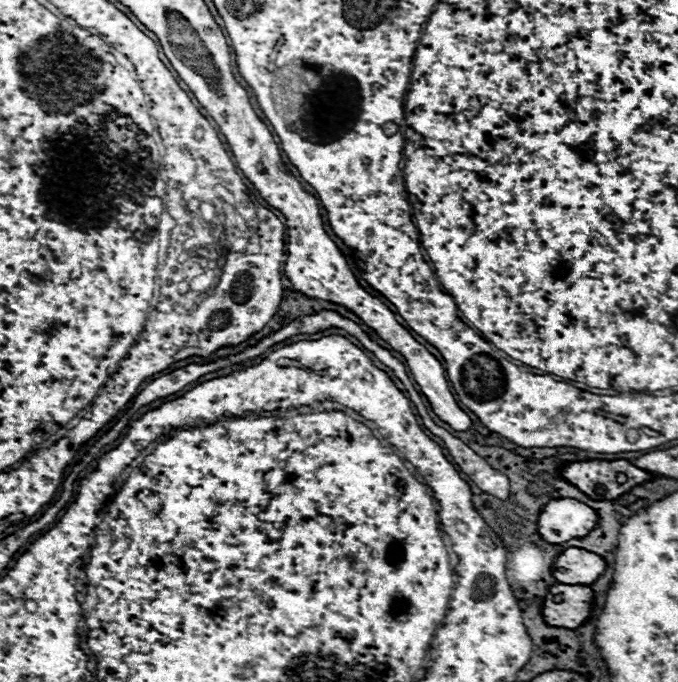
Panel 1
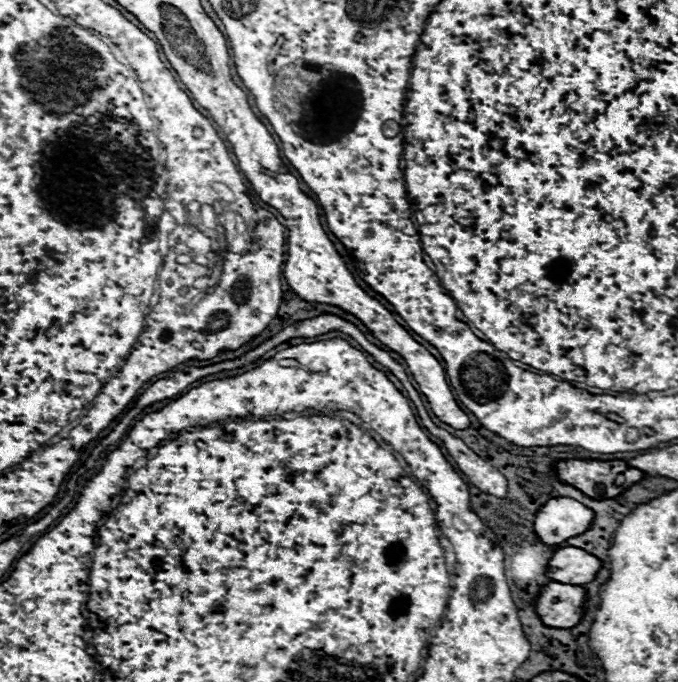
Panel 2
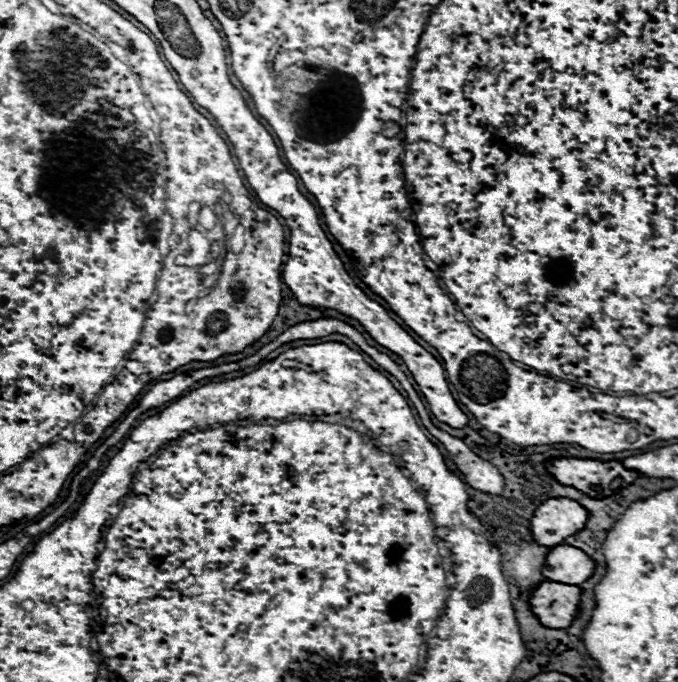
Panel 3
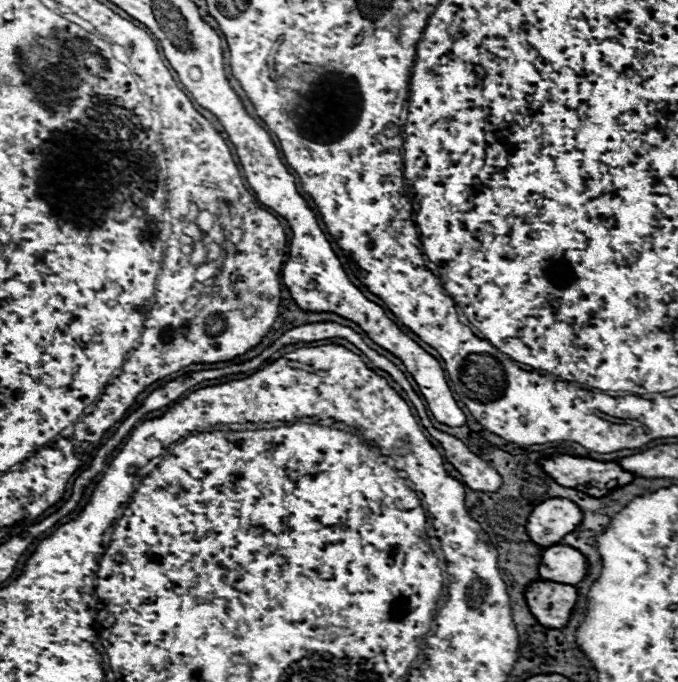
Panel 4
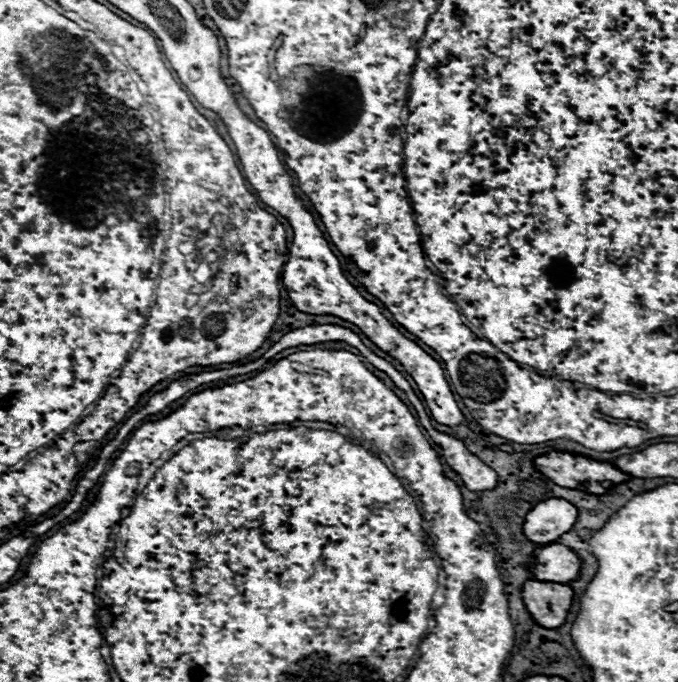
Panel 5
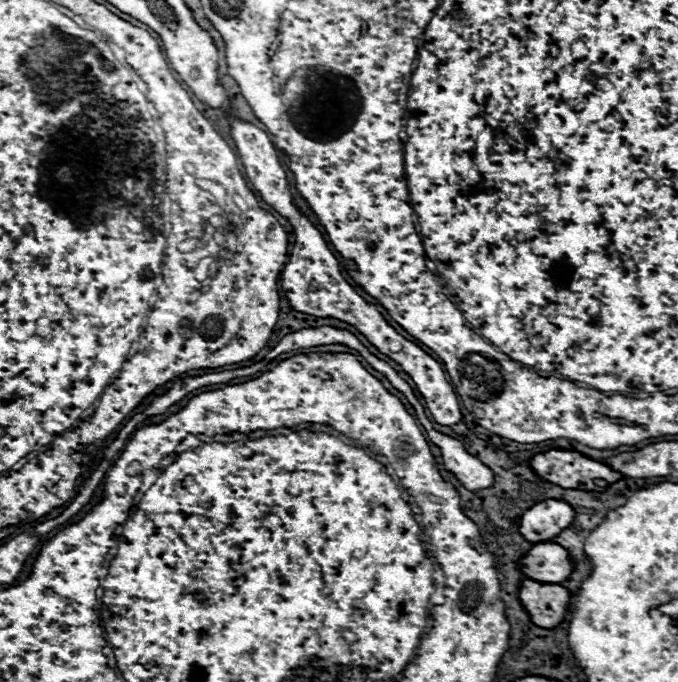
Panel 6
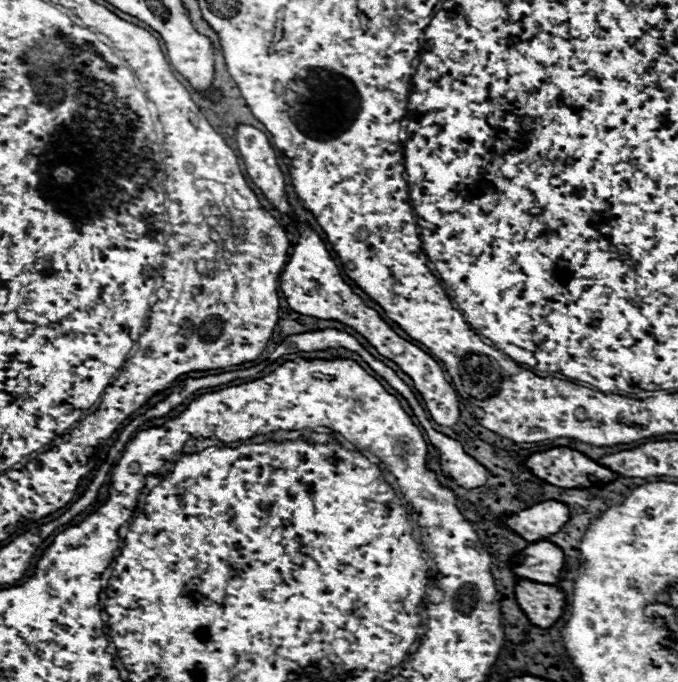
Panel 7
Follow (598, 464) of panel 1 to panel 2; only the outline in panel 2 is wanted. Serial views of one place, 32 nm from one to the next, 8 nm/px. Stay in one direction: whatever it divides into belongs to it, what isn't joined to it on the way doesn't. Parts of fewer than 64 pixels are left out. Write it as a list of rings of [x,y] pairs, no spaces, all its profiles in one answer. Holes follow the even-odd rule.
[[[562,460],[562,462],[556,464],[556,472],[558,472],[560,480],[564,480],[570,486],[576,486],[578,490],[588,494],[590,498],[614,498],[616,494],[622,494],[624,490],[628,490],[628,486],[634,486],[636,482],[646,478],[646,474],[642,474],[642,470],[628,466],[624,460],[610,460],[610,462],[602,462],[602,460]]]

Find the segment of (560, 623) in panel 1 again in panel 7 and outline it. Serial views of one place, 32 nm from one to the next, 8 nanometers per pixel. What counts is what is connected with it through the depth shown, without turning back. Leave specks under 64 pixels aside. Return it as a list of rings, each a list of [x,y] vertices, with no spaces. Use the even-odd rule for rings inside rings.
[[[520,580],[516,584],[516,600],[524,608],[528,620],[540,628],[554,626],[566,604],[566,592],[554,584],[538,584]]]

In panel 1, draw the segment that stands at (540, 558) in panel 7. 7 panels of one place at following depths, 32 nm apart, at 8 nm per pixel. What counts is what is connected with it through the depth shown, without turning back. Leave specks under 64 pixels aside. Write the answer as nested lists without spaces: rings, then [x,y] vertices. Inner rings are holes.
[[[568,548],[554,564],[554,578],[562,584],[592,584],[606,568],[602,556],[582,548]]]

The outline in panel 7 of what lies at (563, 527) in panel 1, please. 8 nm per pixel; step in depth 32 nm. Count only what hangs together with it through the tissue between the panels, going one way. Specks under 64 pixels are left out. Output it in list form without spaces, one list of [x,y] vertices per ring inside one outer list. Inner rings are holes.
[[[540,502],[528,510],[504,518],[510,528],[516,530],[524,540],[544,540],[560,530],[570,518],[570,510],[562,502]]]

